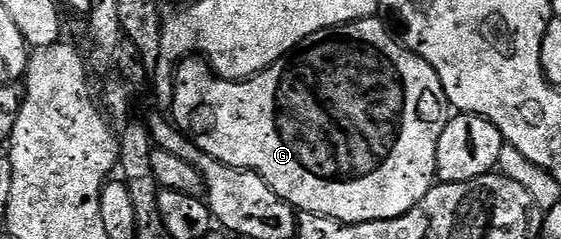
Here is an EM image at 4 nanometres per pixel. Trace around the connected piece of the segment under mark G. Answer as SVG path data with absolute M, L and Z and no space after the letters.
M378 17L357 19L355 23L345 23L343 27L331 27L329 31L316 33L295 47L289 57L273 63L267 71L261 71L249 81L218 78L205 58L184 59L174 72L173 107L173 122L185 133L186 138L192 140L204 153L208 153L208 157L216 157L216 161L229 167L238 167L241 171L255 171L291 207L307 215L323 215L335 219L337 223L395 219L419 206L436 182L436 149L440 145L440 133L444 133L446 124L452 118L442 82L440 77L436 77L436 69L432 69L432 65L428 65L428 61L421 59L416 52L409 51L399 40L397 43Z

